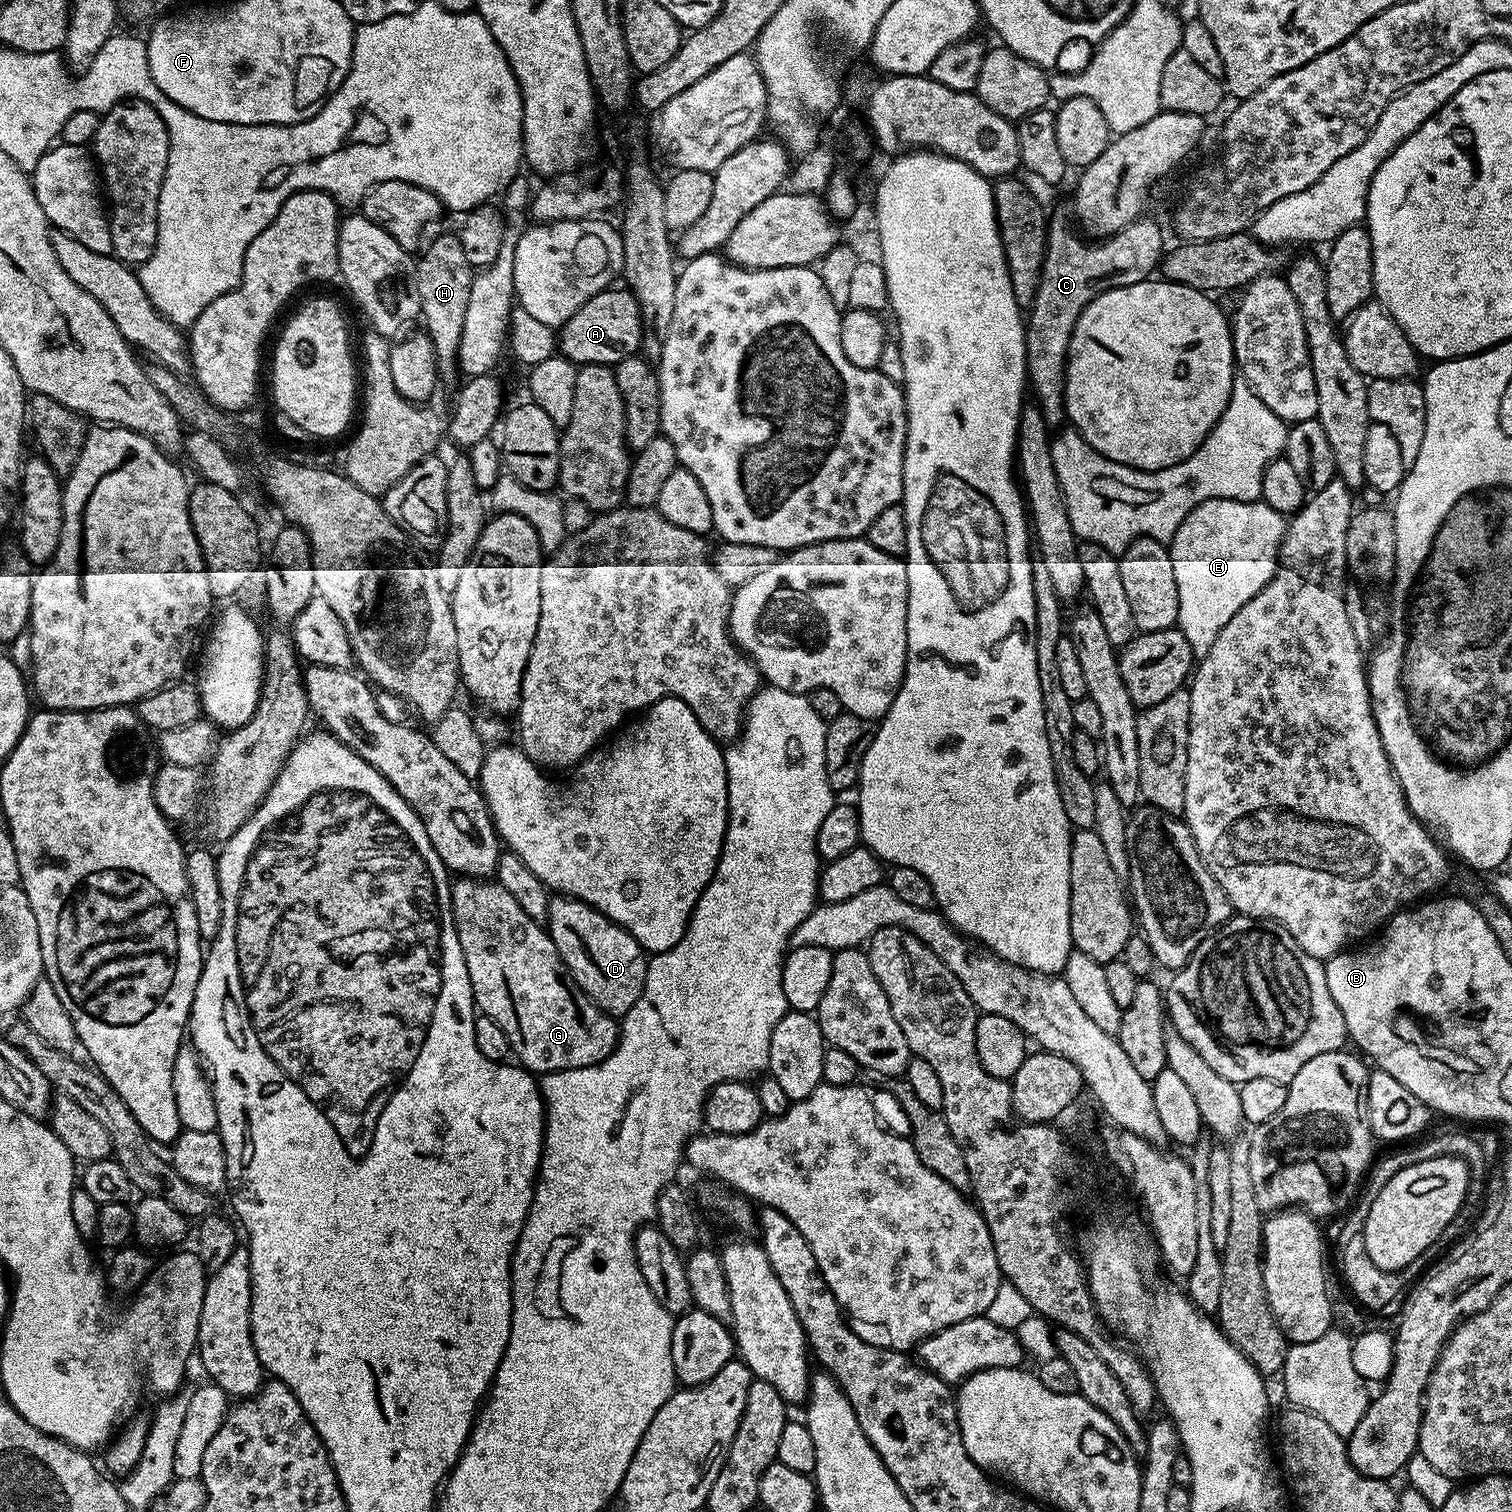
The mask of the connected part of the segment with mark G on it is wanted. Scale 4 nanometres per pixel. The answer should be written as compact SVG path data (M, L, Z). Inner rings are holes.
M476 878L457 879L452 885L452 913L454 914L454 922L458 930L458 942L462 942L462 958L466 958L466 970L470 978L475 1007L483 1015L488 1016L494 1022L498 1022L498 1026L502 1026L502 1030L512 1047L512 1056L518 1061L519 1067L526 1068L533 1074L574 1070L582 1066L594 1066L598 1062L602 1062L615 1050L616 1043L620 1041L620 1030L617 1021L609 1016L607 1012L602 1011L597 1004L593 1003L587 1005L588 1012L580 1012L580 1004L576 1001L577 993L574 991L573 985L566 979L564 959L558 954L551 936L548 935L547 931L537 921L529 918L526 910L522 910L522 906L518 906L518 902L514 902L514 897L501 884L481 882Z

